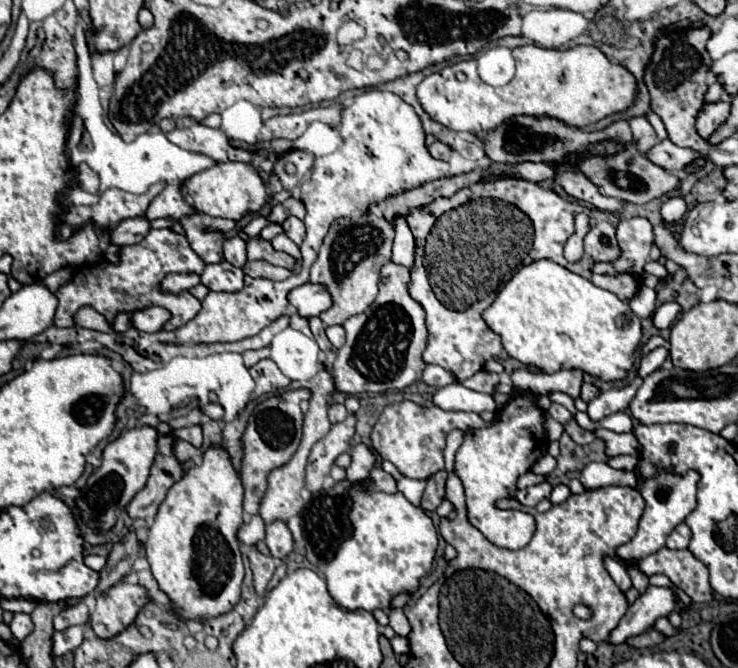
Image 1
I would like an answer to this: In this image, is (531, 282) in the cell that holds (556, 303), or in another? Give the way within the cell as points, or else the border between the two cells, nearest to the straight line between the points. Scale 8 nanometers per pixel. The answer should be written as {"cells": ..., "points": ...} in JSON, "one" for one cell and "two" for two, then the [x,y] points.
{"cells":"one","points":[[541,298]]}

